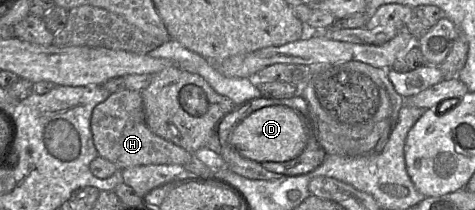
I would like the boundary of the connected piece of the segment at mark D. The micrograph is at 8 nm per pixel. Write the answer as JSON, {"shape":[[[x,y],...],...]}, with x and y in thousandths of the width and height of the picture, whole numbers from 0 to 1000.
{"shape":[[[583,495],[547,514],[507,571],[486,629],[486,690],[512,748],[556,771],[600,771],[629,743],[648,676],[646,605],[613,510]]]}

